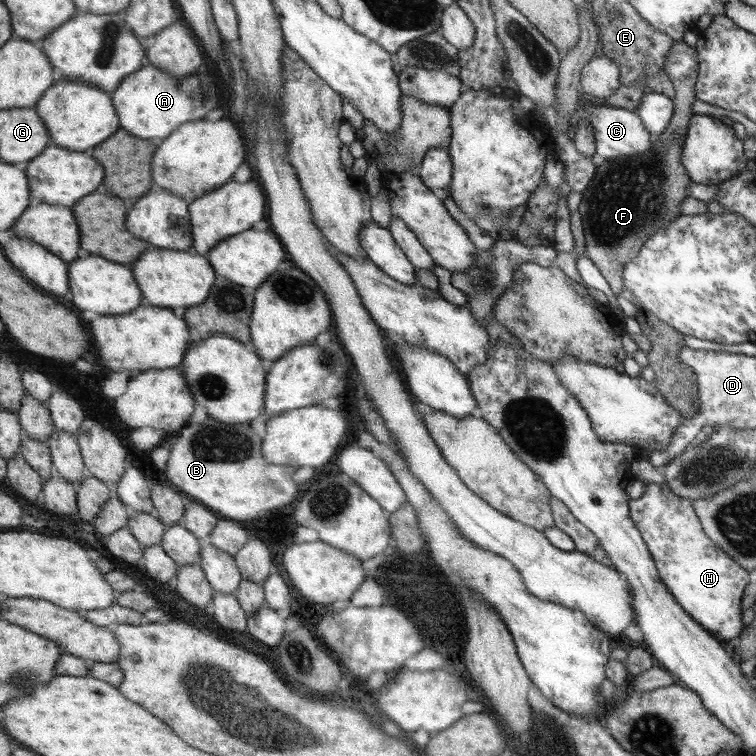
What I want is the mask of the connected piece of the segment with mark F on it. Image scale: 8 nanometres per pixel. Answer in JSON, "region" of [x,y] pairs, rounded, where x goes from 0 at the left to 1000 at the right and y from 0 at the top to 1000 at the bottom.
{"region":[[[893,54],[882,75],[881,94],[893,114],[893,155],[882,172],[865,184],[862,204],[849,204],[828,212],[799,212],[788,220],[784,234],[770,255],[766,270],[772,300],[774,336],[802,365],[810,386],[828,388],[823,347],[839,341],[851,323],[873,303],[878,303],[901,284],[899,270],[911,259],[913,231],[903,220],[903,194],[910,167],[919,153],[919,114],[923,111],[923,67],[905,54]]]}

